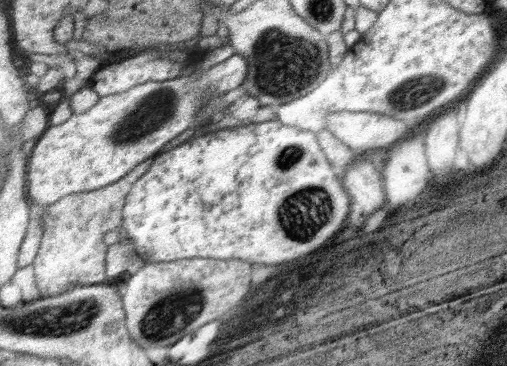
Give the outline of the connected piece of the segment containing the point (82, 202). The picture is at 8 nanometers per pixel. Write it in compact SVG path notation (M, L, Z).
M156 159L144 161L136 171L114 183L112 187L104 187L100 191L74 193L52 205L46 221L46 235L42 239L42 249L34 263L36 267L36 283L42 291L42 297L54 297L66 293L74 285L100 285L108 283L106 275L106 253L108 245L104 243L104 233L122 229L122 211L126 205L126 197L132 193L134 183L150 171Z

